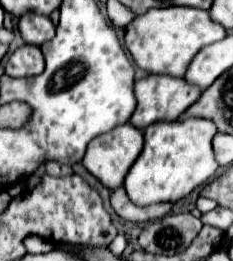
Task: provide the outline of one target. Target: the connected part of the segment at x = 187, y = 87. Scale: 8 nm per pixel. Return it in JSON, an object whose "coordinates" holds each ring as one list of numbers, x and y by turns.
{"coordinates":[[146,75,136,81,134,93,138,107,130,117,130,123,144,129,154,121,176,121,192,103,196,103,202,89,172,75]]}

